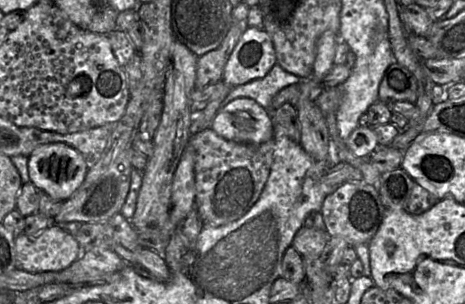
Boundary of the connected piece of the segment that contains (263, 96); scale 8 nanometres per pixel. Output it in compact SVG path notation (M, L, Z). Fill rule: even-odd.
M276 63L265 77L230 89L228 95L220 102L219 110L237 98L250 98L262 106L271 116L274 110L272 106L274 97L282 89L299 83L301 80L301 77L285 71Z

